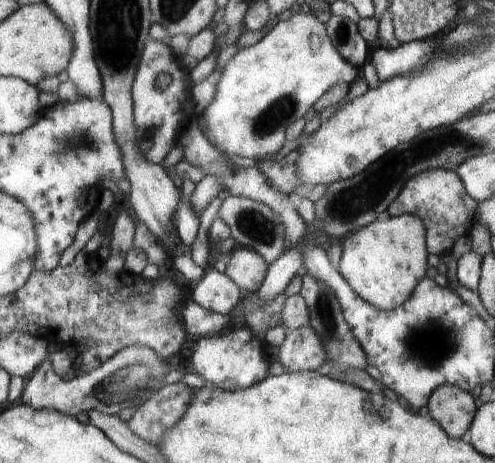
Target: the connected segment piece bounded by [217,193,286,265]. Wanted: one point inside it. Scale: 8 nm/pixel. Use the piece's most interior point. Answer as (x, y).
(252, 224)

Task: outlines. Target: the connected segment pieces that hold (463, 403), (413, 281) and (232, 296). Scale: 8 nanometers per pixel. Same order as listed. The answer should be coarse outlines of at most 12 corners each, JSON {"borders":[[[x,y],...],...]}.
{"borders":[[[443,384],[425,411],[454,439],[465,439],[475,399]],[[385,214],[342,242],[337,269],[380,310],[429,268],[425,226]],[[207,267],[192,300],[230,315],[243,292],[226,273]]]}

